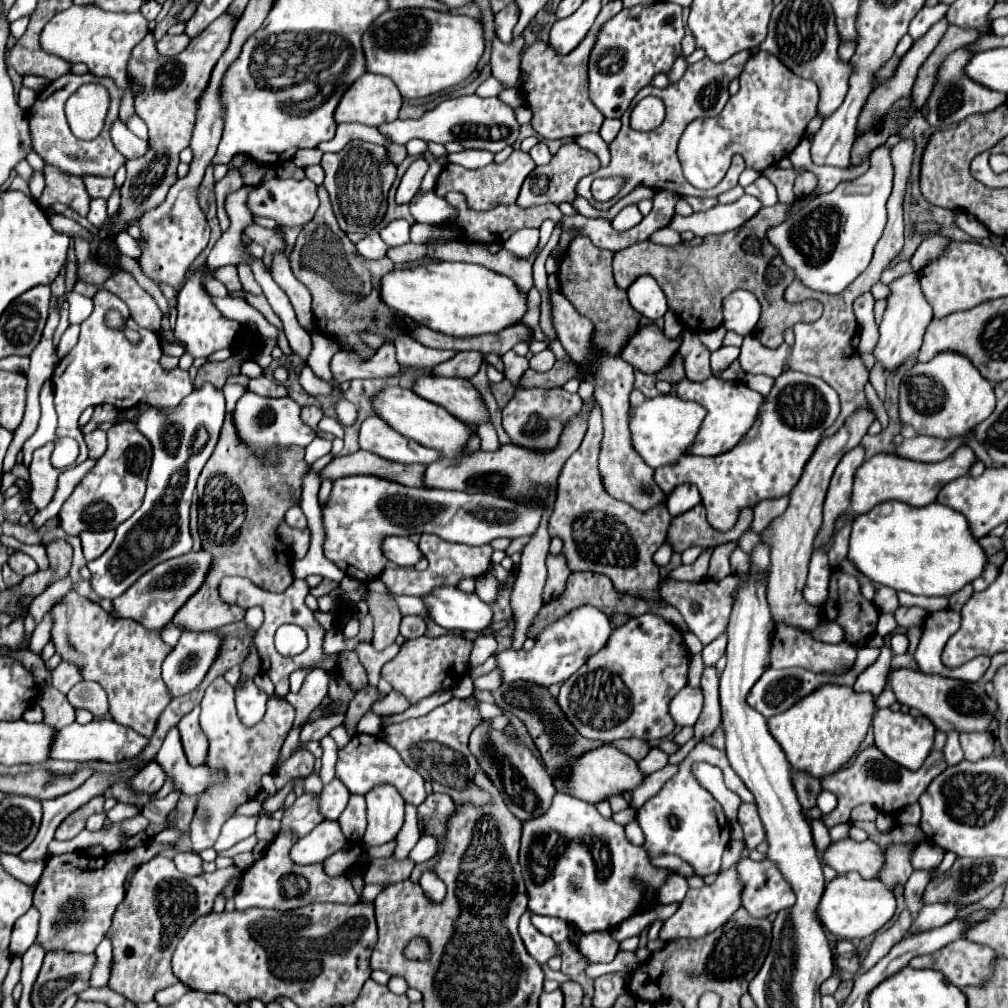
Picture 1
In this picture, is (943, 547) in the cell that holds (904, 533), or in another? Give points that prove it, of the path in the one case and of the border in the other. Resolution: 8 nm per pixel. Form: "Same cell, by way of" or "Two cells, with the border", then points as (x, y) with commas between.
Same cell, by way of (924, 541)

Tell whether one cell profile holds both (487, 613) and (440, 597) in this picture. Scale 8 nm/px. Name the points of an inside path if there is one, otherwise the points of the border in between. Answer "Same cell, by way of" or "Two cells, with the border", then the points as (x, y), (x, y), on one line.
Same cell, by way of (464, 603)

